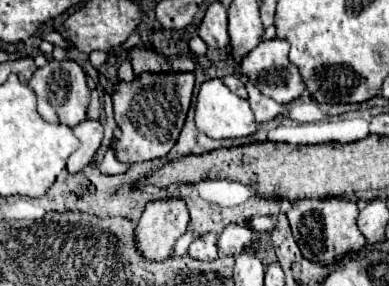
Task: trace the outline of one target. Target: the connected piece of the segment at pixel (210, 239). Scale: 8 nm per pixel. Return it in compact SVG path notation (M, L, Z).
M204 234L204 236L198 236L190 248L188 248L188 256L196 258L196 260L204 260L204 262L210 262L218 256L218 248L214 248L214 234Z

